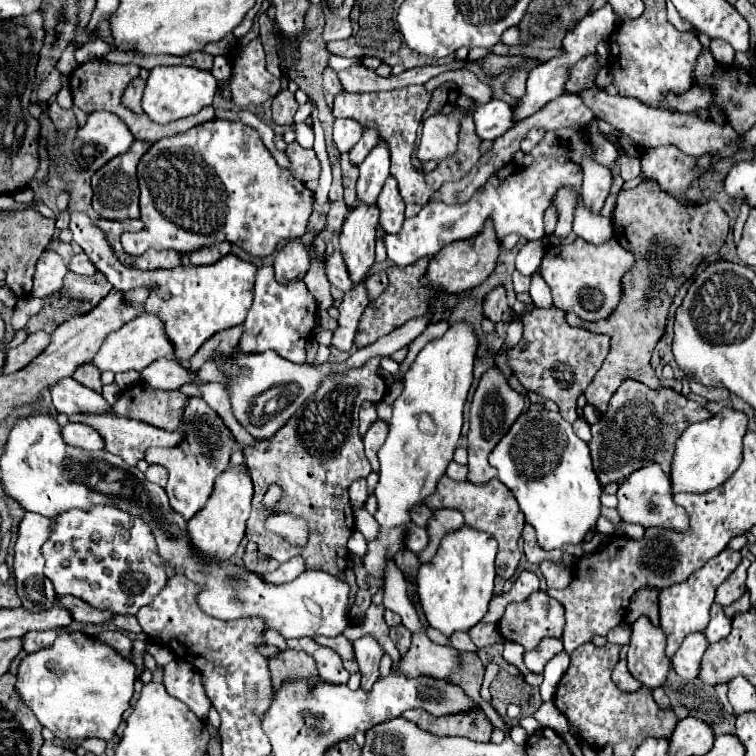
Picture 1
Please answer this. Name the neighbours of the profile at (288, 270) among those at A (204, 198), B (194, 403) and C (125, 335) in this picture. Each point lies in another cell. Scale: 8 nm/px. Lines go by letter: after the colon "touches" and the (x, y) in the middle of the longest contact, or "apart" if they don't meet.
A: touches (286, 241)
B: apart
C: apart

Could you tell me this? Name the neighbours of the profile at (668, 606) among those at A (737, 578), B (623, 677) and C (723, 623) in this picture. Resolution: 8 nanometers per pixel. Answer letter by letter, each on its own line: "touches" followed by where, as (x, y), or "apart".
A: touches (727, 578)
B: apart
C: touches (709, 617)

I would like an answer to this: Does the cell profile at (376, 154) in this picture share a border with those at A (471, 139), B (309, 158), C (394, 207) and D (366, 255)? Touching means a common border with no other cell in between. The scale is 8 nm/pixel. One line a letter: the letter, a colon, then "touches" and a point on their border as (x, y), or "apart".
A: touches (389, 153)
B: apart
C: touches (382, 187)
D: touches (366, 202)

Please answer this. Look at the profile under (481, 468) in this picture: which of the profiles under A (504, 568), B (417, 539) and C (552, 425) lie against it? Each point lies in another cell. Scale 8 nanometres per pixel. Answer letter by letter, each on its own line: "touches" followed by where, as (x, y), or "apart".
A: touches (481, 483)
B: apart
C: touches (497, 444)

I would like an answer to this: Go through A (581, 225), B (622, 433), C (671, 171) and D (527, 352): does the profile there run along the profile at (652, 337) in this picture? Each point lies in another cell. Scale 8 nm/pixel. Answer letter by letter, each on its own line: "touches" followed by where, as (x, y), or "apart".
A: touches (613, 228)
B: touches (622, 383)
C: touches (661, 188)
D: touches (595, 333)

